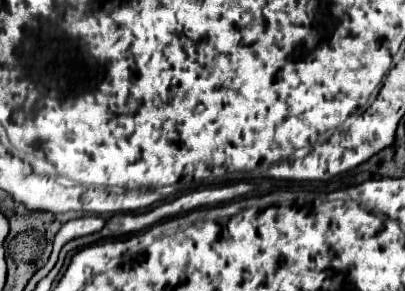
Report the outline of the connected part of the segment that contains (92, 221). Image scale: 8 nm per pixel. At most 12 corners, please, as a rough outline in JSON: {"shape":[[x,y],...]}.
{"shape":[[84,215],[62,225],[54,239],[56,253],[64,243],[96,233],[106,219],[98,215]]}

